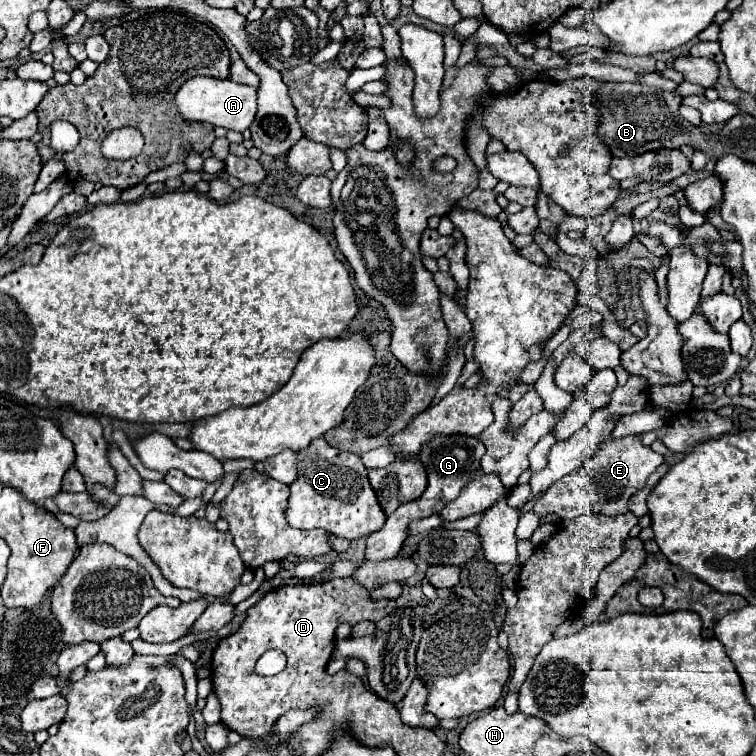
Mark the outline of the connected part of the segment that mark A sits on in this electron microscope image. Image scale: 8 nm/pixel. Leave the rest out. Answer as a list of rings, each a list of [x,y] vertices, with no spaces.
[[[194,77],[188,79],[176,93],[176,109],[188,121],[202,121],[210,125],[220,125],[224,129],[246,131],[256,115],[256,87],[232,83],[232,79],[212,79],[212,77]]]

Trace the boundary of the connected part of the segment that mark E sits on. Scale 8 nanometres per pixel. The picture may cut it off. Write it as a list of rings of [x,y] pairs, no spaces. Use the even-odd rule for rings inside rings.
[[[638,435],[612,439],[608,437],[594,457],[586,459],[576,471],[568,473],[556,485],[552,485],[534,505],[536,515],[558,515],[560,519],[576,519],[580,515],[604,513],[620,515],[626,513],[626,503],[632,495],[644,489],[650,473],[662,465],[664,457],[654,453],[650,447],[642,445]]]

